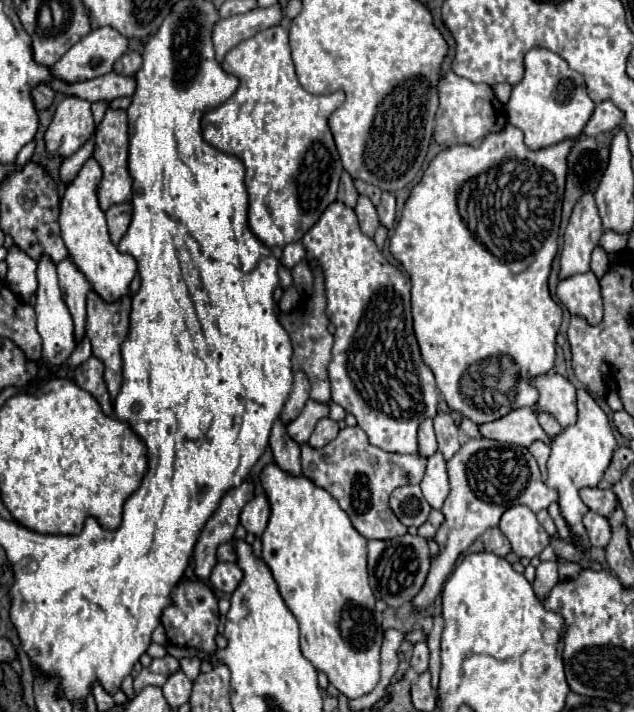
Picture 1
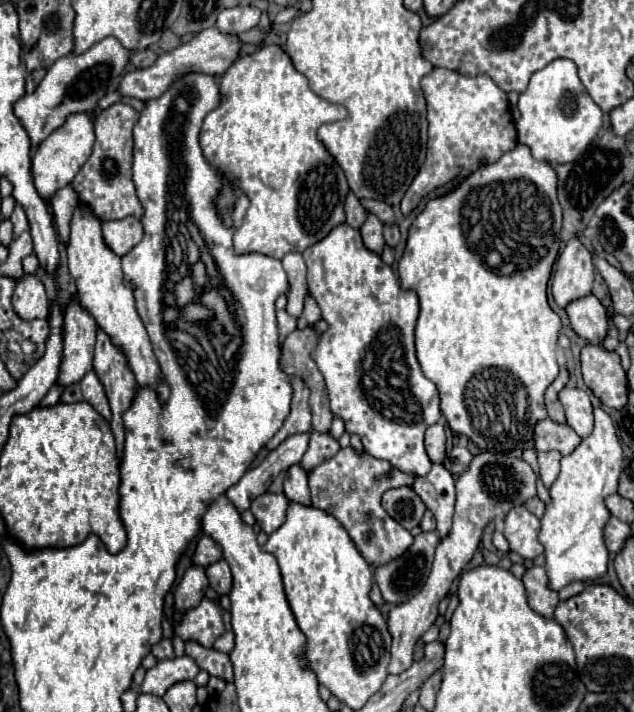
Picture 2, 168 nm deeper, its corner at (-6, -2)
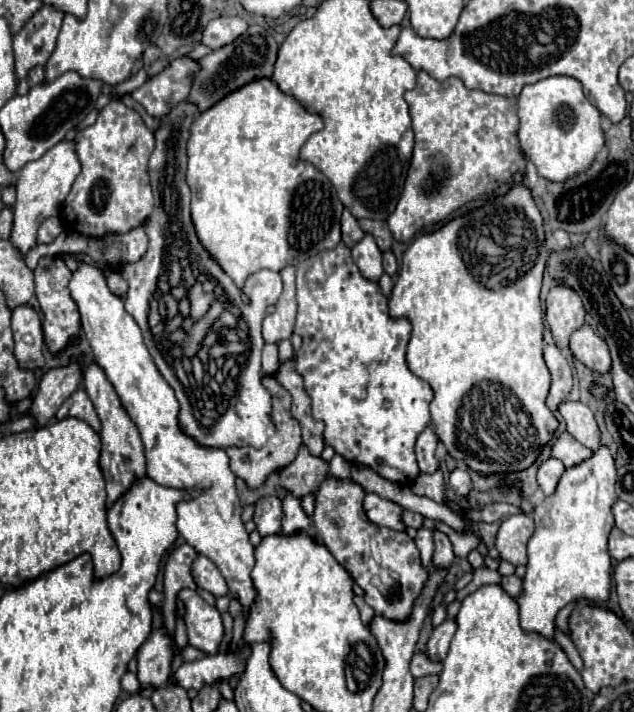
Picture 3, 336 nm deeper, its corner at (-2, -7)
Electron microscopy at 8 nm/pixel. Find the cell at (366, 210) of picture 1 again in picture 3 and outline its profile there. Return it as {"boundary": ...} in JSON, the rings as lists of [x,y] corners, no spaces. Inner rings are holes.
{"boundary":[[[364,235],[364,239],[352,249],[352,259],[366,279],[378,281],[382,277],[382,253],[372,235]]]}

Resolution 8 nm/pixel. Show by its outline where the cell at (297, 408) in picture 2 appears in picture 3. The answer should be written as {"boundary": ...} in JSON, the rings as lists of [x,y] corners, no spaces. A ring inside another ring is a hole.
{"boundary":[[[262,377],[262,385],[272,395],[272,413],[270,413],[270,419],[272,419],[272,423],[276,427],[274,435],[260,449],[254,449],[254,447],[226,447],[226,453],[230,457],[230,469],[232,469],[232,473],[236,477],[244,479],[250,489],[258,489],[260,485],[264,485],[264,481],[268,479],[268,475],[272,475],[274,471],[280,471],[280,469],[288,467],[296,459],[296,453],[298,453],[298,449],[302,445],[300,425],[290,415],[290,403],[292,403],[290,393],[274,377]]]}

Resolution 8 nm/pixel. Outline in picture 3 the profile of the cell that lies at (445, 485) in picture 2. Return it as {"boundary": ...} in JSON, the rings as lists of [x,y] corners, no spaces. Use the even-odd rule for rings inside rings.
{"boundary":[[[434,531],[434,543],[436,543],[436,551],[434,551],[432,565],[436,569],[450,569],[450,565],[454,561],[454,551],[452,551],[450,539],[444,533]]]}

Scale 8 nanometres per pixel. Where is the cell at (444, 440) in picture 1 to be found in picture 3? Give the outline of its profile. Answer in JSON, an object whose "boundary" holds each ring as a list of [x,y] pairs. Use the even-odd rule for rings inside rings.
{"boundary":[[[454,469],[450,473],[450,487],[454,489],[456,495],[466,497],[470,493],[470,477],[468,477],[468,471],[466,469]]]}

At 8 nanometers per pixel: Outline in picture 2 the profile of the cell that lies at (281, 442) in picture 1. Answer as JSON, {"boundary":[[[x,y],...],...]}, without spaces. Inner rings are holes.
{"boundary":[[[300,464],[290,466],[284,480],[284,494],[292,502],[310,504],[310,488],[308,488],[308,474]]]}

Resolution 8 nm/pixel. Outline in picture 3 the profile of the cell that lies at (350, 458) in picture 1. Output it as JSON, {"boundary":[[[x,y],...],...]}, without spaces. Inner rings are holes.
{"boundary":[[[326,477],[326,481],[316,491],[316,511],[314,529],[334,559],[350,571],[356,585],[362,587],[366,603],[390,621],[406,621],[412,615],[412,607],[422,593],[428,571],[422,567],[418,547],[406,531],[392,531],[370,523],[362,509],[364,489],[350,479]]]}

